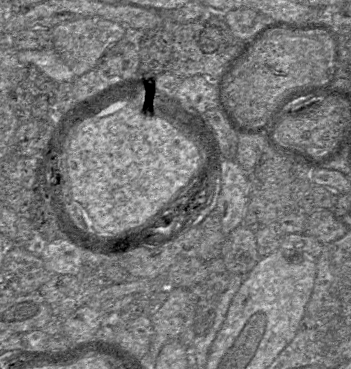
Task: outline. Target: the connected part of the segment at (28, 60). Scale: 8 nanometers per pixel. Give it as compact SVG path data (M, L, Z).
M54 49L16 51L21 66L35 66L54 82L73 82L76 78Z

